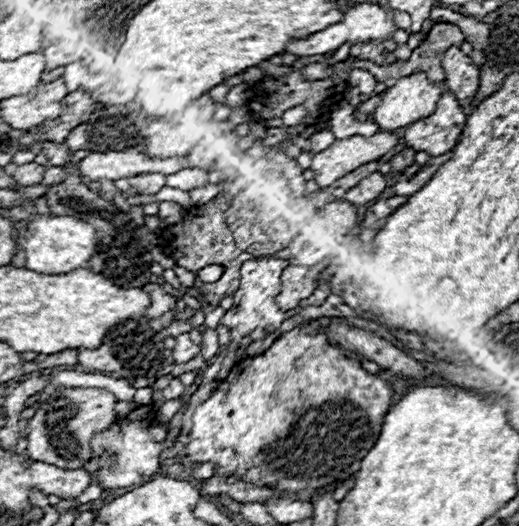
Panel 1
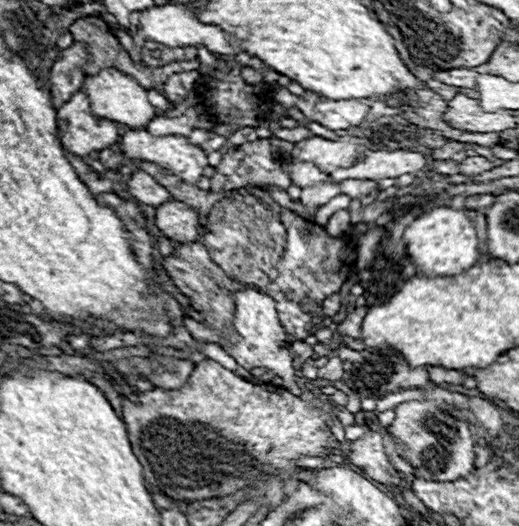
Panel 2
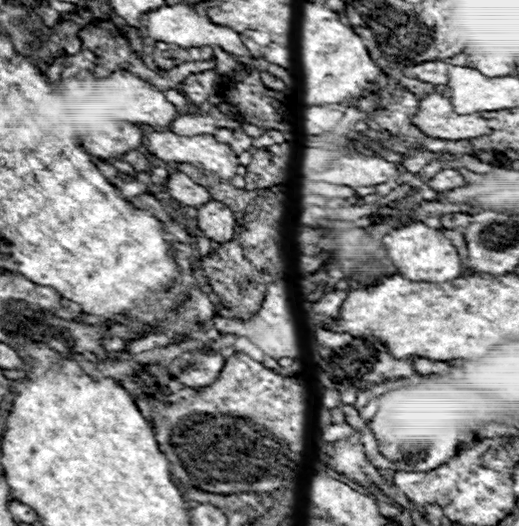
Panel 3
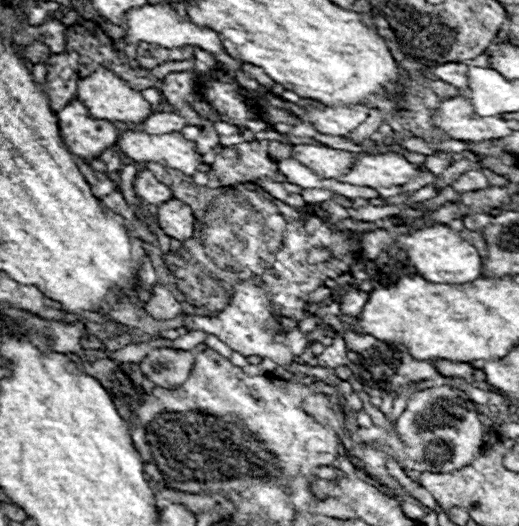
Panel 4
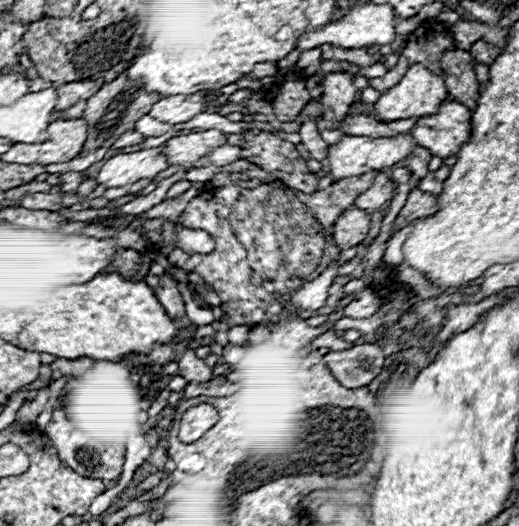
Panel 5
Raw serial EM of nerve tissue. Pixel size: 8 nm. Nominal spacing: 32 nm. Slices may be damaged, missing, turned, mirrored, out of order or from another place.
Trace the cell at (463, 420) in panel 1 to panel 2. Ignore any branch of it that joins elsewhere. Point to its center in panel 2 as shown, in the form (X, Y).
(60, 446)

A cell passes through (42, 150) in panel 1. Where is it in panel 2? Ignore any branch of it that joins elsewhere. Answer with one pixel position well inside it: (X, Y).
(444, 154)

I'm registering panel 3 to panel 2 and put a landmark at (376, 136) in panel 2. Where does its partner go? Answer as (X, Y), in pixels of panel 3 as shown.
(351, 143)

